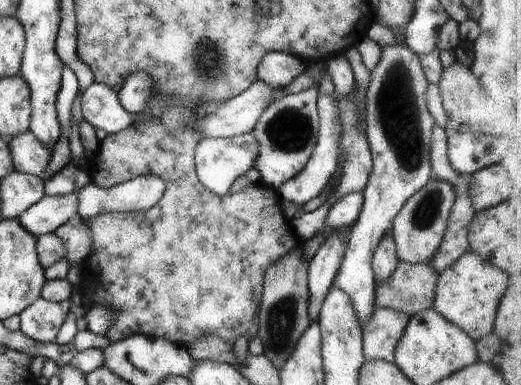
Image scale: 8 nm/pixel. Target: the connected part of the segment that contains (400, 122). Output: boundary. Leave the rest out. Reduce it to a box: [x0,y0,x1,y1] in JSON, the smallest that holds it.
[332,40,436,329]

